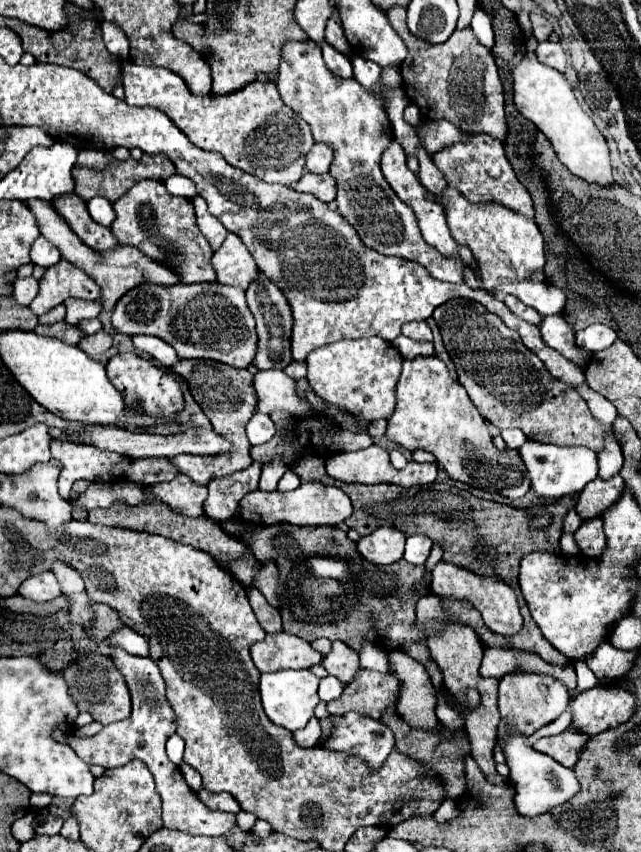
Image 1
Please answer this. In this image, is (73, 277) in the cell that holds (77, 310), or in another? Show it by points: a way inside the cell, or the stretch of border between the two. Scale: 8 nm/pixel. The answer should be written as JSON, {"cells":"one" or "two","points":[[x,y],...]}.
{"cells":"two","points":[[64,304],[65,300],[69,298],[83,299],[86,301],[98,300]]}

